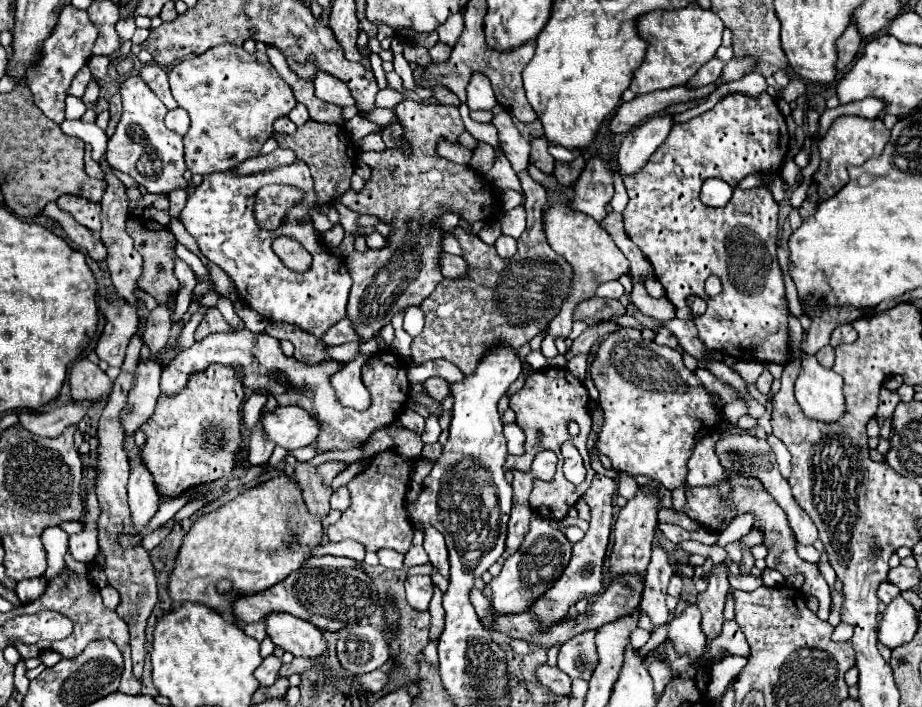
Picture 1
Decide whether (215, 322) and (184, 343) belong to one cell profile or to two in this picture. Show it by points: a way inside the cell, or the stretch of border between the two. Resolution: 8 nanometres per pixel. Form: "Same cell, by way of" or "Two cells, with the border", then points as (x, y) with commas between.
Two cells, with the border (196, 341), (194, 339), (195, 330), (207, 315), (210, 307)

